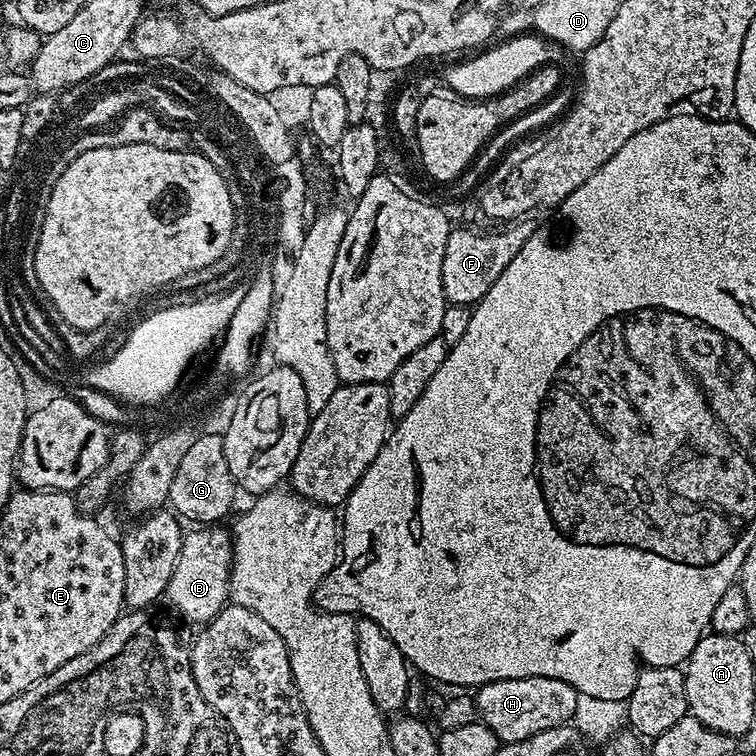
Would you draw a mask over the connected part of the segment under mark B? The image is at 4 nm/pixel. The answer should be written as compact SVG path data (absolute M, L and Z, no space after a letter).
M196 526L193 532L185 531L181 552L170 574L166 591L169 600L188 620L207 622L225 607L228 595L228 578L232 569L232 534L227 527Z

